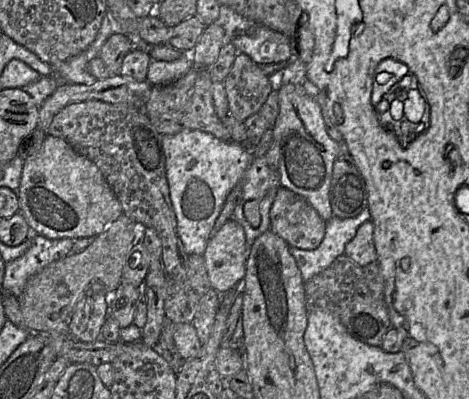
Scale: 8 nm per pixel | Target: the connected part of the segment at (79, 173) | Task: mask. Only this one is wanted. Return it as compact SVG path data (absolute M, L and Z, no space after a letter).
M48 134L39 152L24 160L18 197L32 233L49 239L96 237L123 214L100 169L66 140Z

